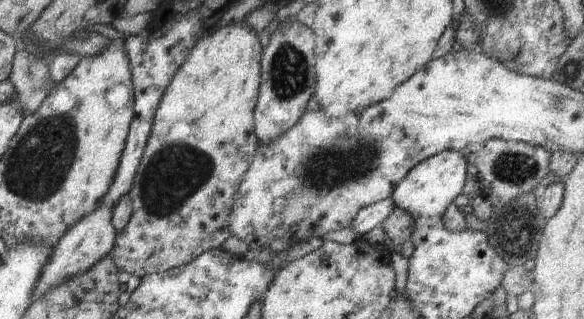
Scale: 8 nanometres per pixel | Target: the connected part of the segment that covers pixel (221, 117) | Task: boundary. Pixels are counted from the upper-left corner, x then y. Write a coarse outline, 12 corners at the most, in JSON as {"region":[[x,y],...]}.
{"region":[[204,35],[155,110],[108,255],[140,278],[232,236],[263,47]]}

